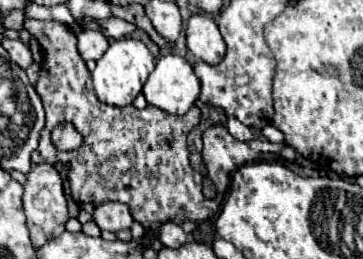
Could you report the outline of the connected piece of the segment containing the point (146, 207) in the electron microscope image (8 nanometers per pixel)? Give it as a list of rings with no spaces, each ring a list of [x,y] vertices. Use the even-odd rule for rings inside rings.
[[[25,20],[25,30],[39,42],[43,50],[41,74],[37,80],[37,94],[43,100],[47,124],[41,132],[41,140],[37,150],[31,154],[33,164],[63,164],[65,180],[71,192],[71,198],[77,202],[101,204],[105,200],[119,200],[129,206],[133,220],[143,224],[143,228],[157,230],[163,222],[183,224],[185,220],[201,222],[213,218],[221,202],[225,200],[231,176],[235,168],[253,162],[261,156],[261,142],[235,140],[225,126],[211,126],[203,132],[203,164],[207,170],[207,178],[215,184],[217,196],[207,200],[201,192],[203,176],[189,164],[189,146],[187,136],[199,124],[199,108],[191,108],[185,116],[171,116],[167,112],[159,112],[157,108],[147,106],[145,110],[137,110],[135,106],[107,106],[97,100],[91,74],[77,52],[75,34],[63,26],[61,22],[41,22],[41,20]],[[59,124],[73,124],[75,130],[83,136],[83,144],[77,150],[61,152],[55,148],[51,140],[53,128]],[[111,162],[111,170],[115,178],[121,178],[121,186],[113,190],[105,190],[105,178],[101,176],[101,164]]]

